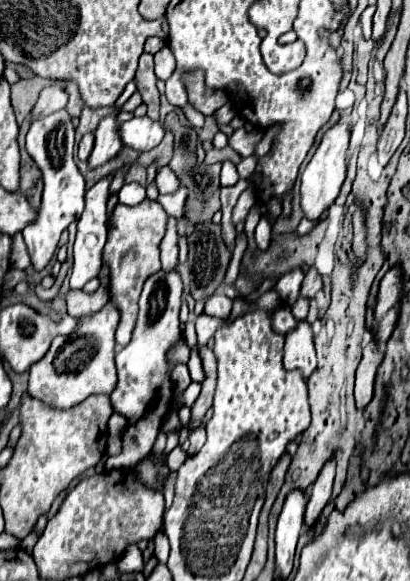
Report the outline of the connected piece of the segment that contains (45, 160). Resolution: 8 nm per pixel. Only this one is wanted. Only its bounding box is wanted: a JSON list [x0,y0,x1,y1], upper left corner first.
[23,111,85,269]

